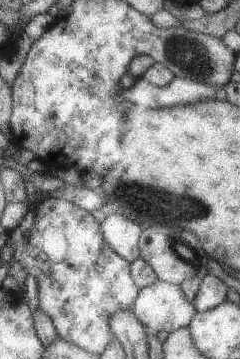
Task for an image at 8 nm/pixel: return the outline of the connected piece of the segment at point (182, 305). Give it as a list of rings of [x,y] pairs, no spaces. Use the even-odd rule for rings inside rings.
[[[157,279],[138,290],[129,312],[153,333],[166,331],[169,334],[187,327],[196,311],[179,285]]]

